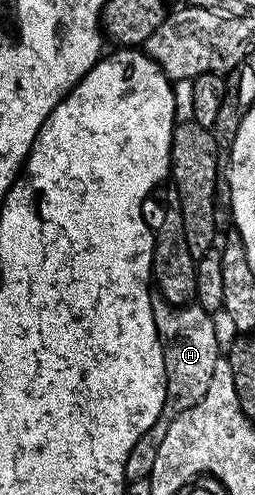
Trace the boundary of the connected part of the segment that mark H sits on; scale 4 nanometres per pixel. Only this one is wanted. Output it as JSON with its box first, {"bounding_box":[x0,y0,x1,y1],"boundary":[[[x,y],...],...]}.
{"bounding_box":[126,293,220,479],"boundary":[[[161,293],[151,294],[150,313],[156,329],[158,330],[158,342],[160,349],[164,353],[164,369],[166,370],[166,400],[160,408],[158,419],[150,425],[150,428],[143,431],[141,437],[134,441],[132,453],[126,455],[126,477],[131,479],[149,479],[152,473],[152,464],[156,461],[156,452],[160,450],[160,444],[164,442],[164,437],[168,433],[168,425],[180,413],[184,413],[192,405],[196,405],[208,393],[208,381],[212,381],[212,369],[220,361],[218,355],[218,331],[214,328],[215,316],[209,311],[197,305],[175,305],[169,303]]]}

